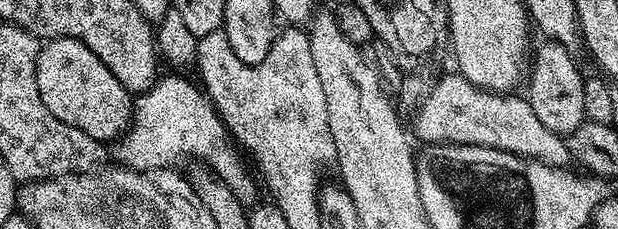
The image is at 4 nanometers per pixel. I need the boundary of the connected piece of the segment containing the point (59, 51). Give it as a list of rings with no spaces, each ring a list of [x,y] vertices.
[[[75,39],[49,40],[38,52],[36,85],[40,89],[40,101],[48,105],[48,113],[88,133],[88,137],[99,141],[107,141],[106,139],[114,141],[130,130],[130,120],[134,113],[131,92],[127,91],[124,85],[120,85],[120,81],[112,77],[112,69],[108,69],[108,65],[104,65],[104,61],[100,61],[100,57],[96,57],[96,53],[92,53],[92,49],[88,49],[88,45],[80,41]]]

